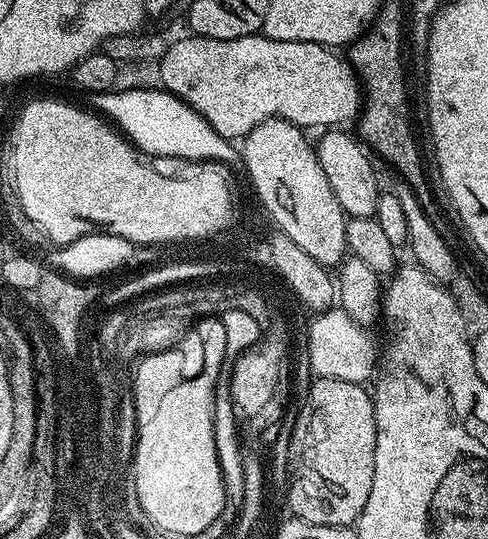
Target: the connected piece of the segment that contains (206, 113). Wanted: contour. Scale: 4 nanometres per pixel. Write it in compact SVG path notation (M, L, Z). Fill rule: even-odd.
M185 34L182 40L177 40L166 47L159 59L161 65L161 81L160 87L164 91L169 92L173 96L177 96L185 104L195 109L195 111L210 124L225 140L230 142L244 141L245 136L255 130L255 126L259 126L259 122L264 120L286 120L297 125L302 130L310 130L309 128L317 128L316 130L329 130L334 126L345 126L350 122L358 119L361 105L363 103L363 93L361 91L361 82L357 79L353 69L349 67L349 61L344 55L338 54L334 49L327 48L323 44L315 42L299 42L298 40L272 40L263 34L256 36L244 36L243 38L231 38L230 40L220 40L219 38L207 38L206 36L194 36Z

